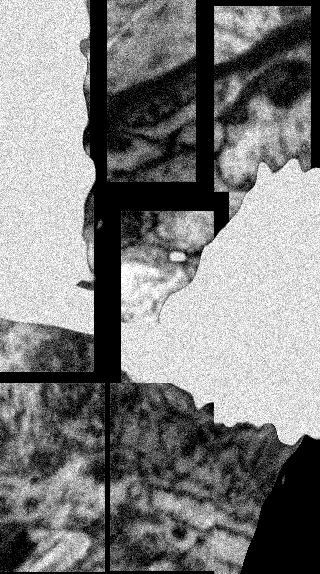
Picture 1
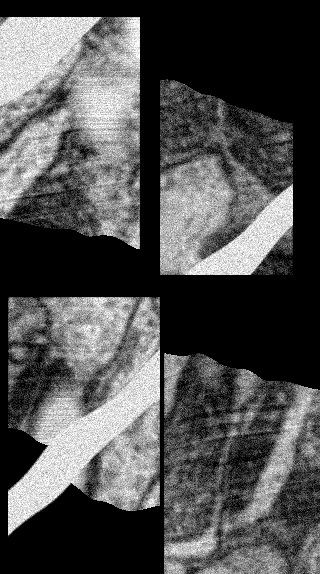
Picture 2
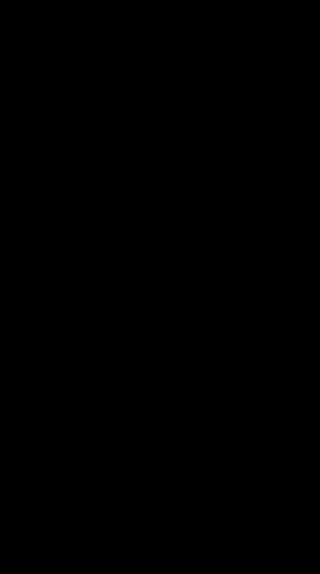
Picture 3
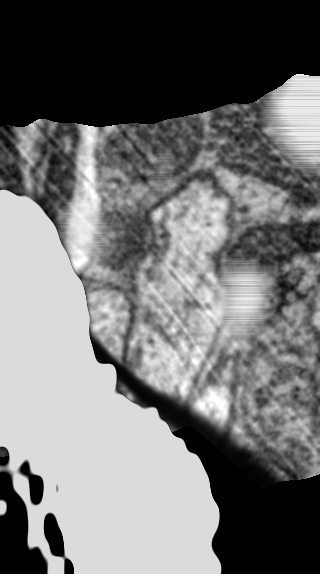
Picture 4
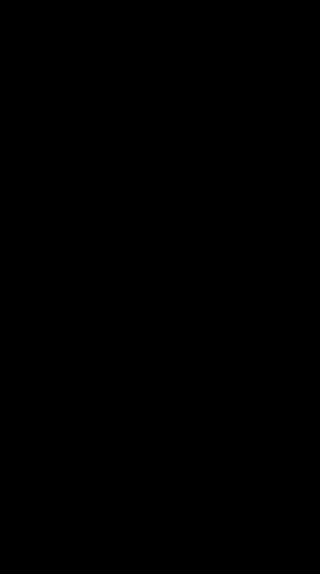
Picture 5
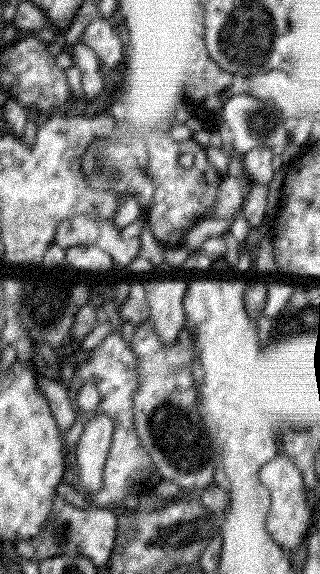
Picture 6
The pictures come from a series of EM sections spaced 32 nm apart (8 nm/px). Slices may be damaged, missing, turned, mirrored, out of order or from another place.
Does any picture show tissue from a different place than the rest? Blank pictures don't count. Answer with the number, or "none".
6

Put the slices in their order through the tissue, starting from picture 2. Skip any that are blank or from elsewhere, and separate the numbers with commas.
2, 4, 1

